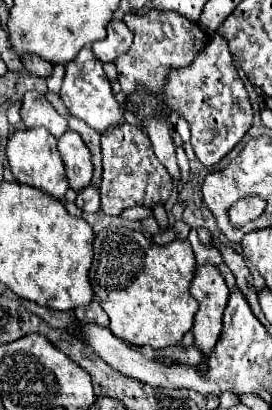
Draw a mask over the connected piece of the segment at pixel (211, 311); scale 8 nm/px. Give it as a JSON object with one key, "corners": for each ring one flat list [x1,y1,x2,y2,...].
{"corners":[[215,265,197,267,195,277,191,281,191,295,199,303,199,311,195,313,193,323,193,337,195,337,193,345,203,355,209,355,211,349,215,349,215,341,219,339,223,327,221,317,229,299,225,279]]}

